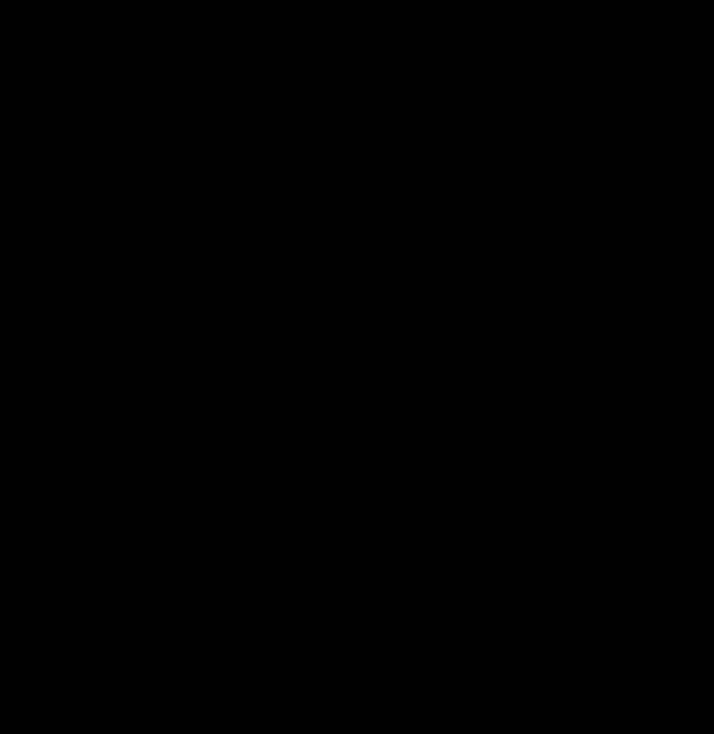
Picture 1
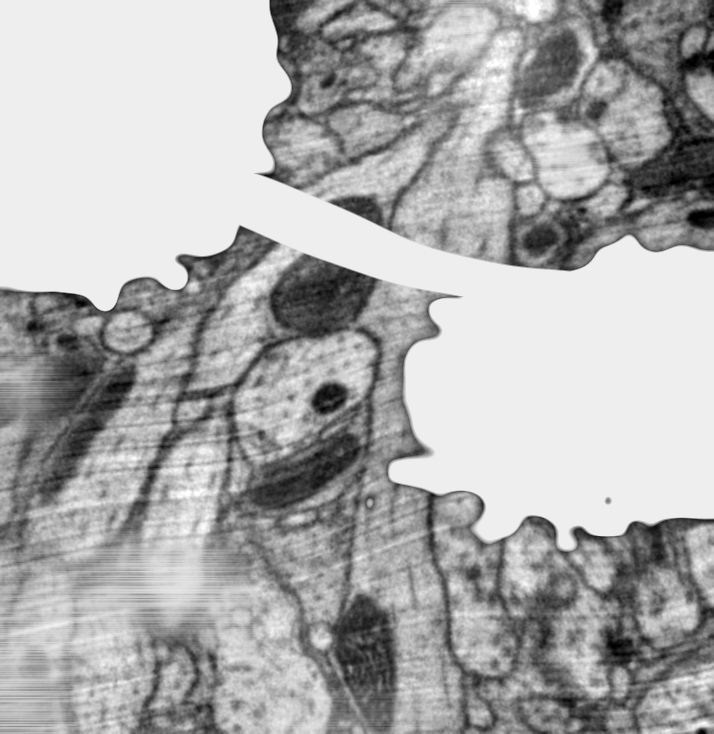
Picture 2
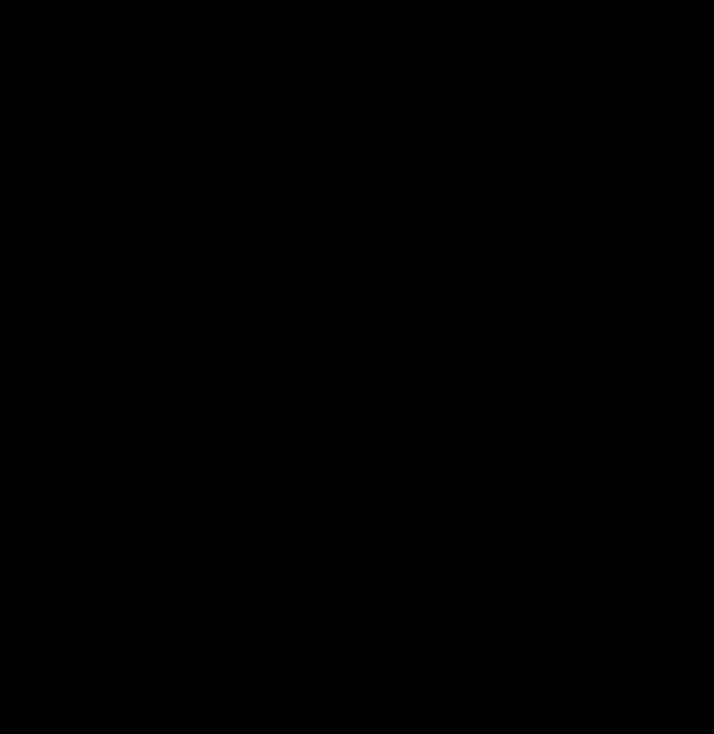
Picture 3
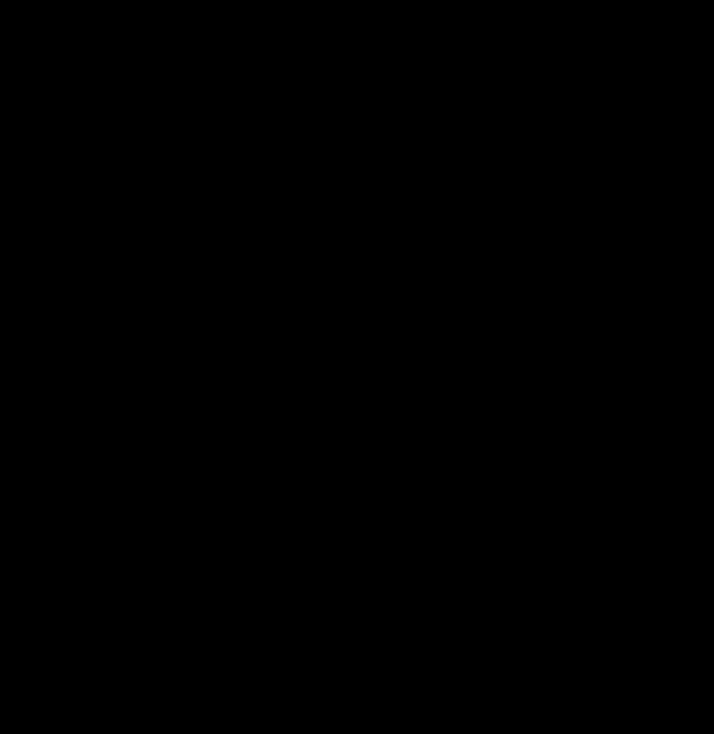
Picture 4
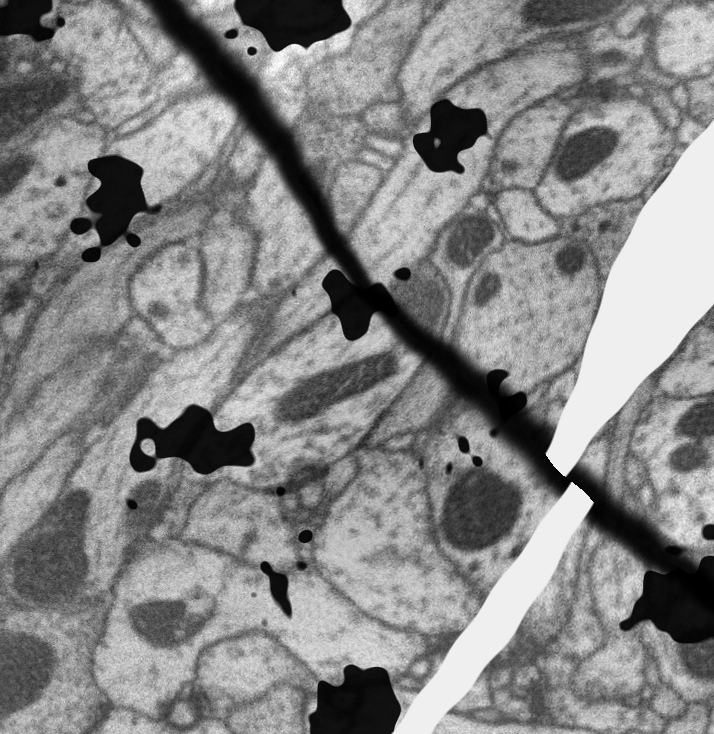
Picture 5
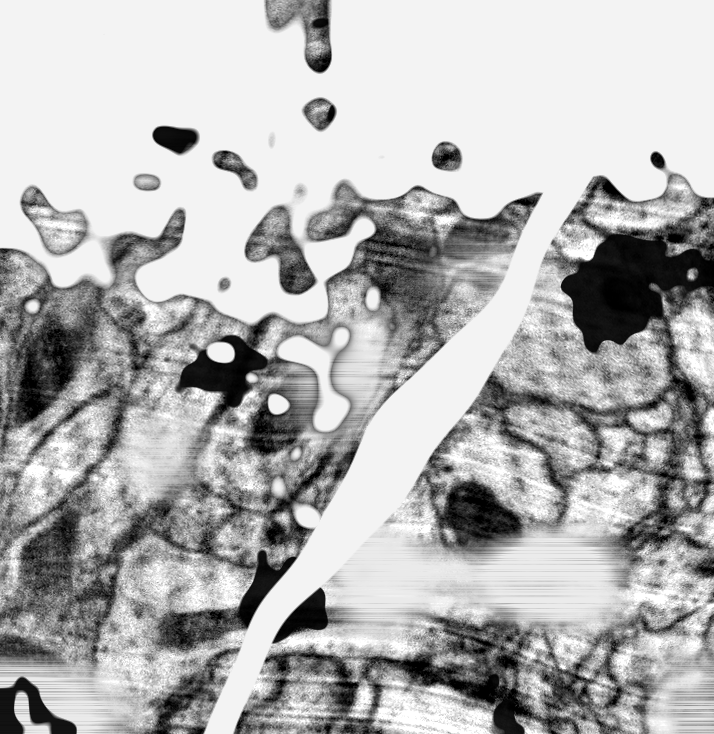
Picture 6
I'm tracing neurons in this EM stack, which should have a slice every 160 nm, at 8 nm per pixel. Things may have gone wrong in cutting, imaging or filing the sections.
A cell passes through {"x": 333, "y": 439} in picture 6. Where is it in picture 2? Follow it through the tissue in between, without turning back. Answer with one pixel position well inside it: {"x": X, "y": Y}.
{"x": 294, "y": 392}

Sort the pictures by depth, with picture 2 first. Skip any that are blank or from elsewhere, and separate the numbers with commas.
2, 5, 6

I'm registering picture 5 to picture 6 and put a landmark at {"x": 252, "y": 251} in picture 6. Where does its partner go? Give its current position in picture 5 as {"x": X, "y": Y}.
{"x": 275, "y": 254}

